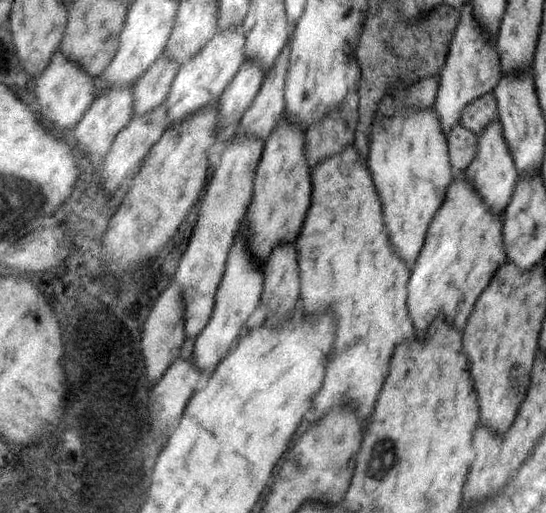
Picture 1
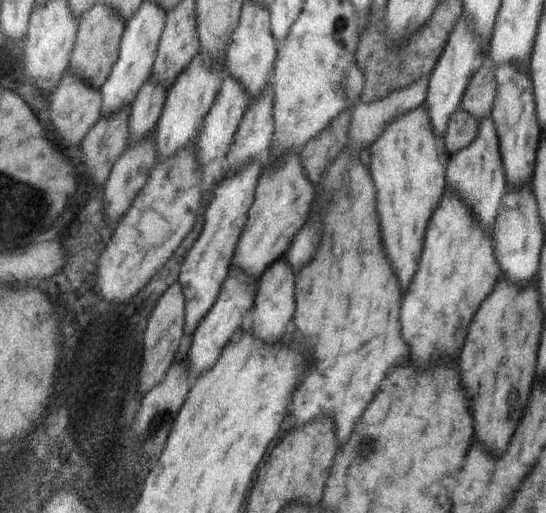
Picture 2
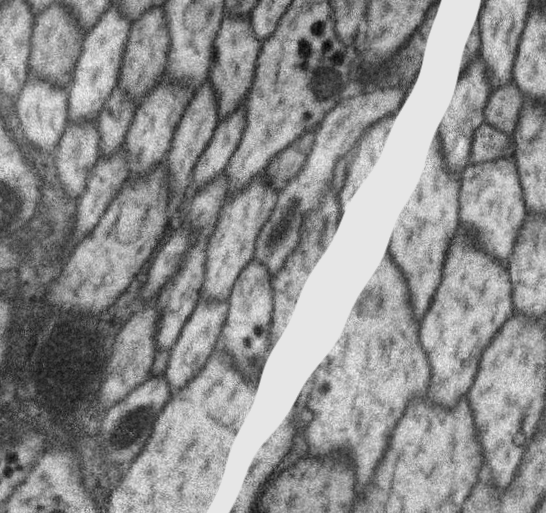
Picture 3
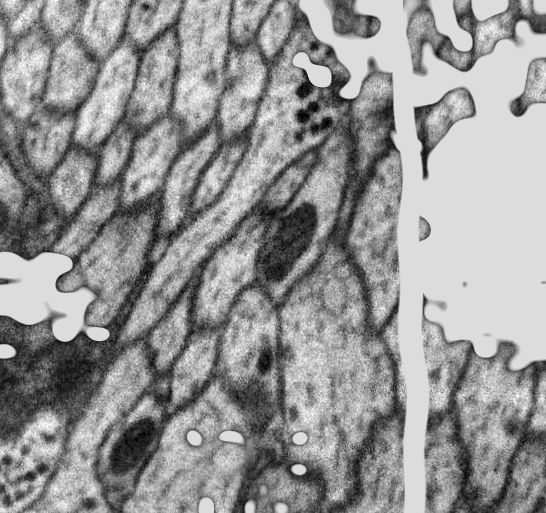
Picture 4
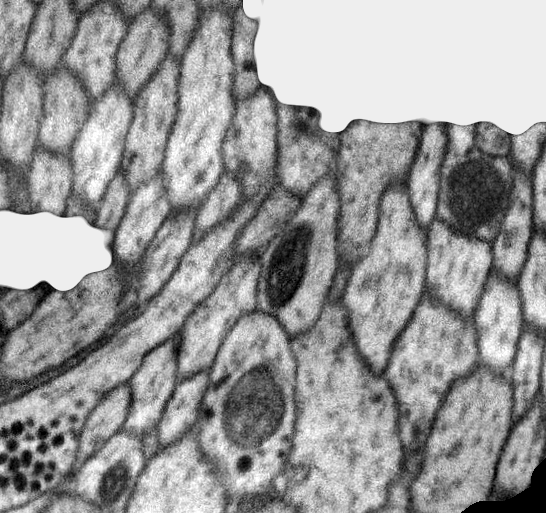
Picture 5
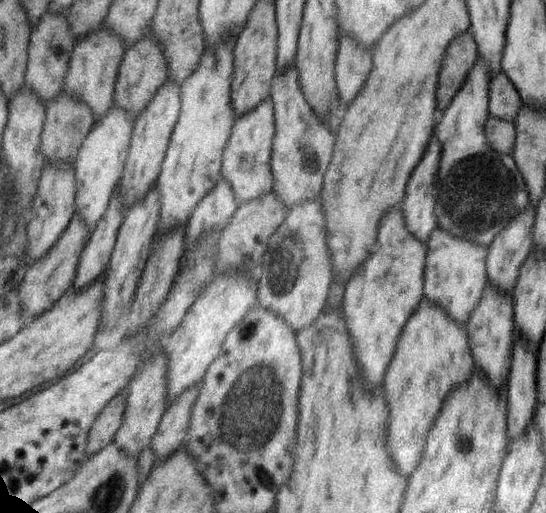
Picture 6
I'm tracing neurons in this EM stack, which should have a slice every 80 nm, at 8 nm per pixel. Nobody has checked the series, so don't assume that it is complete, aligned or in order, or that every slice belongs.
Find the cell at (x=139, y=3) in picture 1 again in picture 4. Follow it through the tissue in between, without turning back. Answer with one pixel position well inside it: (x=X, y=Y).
(x=107, y=104)

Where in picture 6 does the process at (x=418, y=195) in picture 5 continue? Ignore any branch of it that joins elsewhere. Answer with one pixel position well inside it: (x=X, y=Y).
(x=421, y=206)

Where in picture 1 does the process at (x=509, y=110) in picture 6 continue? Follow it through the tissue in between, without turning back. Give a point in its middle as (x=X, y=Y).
(x=476, y=117)

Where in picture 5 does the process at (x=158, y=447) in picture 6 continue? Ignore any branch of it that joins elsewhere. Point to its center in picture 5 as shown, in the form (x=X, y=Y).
(x=181, y=414)

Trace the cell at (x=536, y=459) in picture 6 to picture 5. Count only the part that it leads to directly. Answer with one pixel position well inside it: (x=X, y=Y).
(x=526, y=448)

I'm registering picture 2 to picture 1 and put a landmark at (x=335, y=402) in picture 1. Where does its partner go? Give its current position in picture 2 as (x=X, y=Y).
(x=324, y=398)

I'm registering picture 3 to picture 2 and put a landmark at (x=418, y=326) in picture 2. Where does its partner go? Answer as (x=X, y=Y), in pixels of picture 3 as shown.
(x=440, y=334)

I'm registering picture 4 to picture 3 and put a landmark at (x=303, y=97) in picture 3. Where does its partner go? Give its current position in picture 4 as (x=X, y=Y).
(x=311, y=103)

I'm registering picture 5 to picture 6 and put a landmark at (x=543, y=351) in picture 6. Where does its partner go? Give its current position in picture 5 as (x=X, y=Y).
(x=545, y=363)

